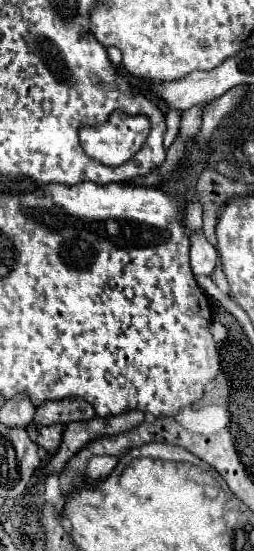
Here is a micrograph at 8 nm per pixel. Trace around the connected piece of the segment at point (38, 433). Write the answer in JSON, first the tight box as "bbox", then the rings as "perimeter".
{"bbox":[27,423,63,453],"perimeter":[[[29,423],[27,433],[29,433],[29,437],[31,437],[39,447],[43,447],[43,449],[49,451],[49,453],[55,453],[57,447],[61,445],[63,425],[61,425],[61,423],[55,423],[55,425],[35,425],[35,423]]]}

